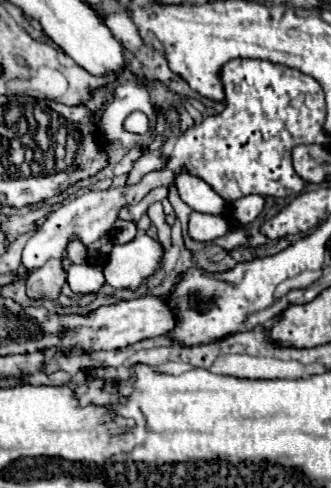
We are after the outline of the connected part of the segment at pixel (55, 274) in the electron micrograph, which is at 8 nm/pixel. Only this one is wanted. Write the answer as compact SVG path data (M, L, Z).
M52 258L30 274L26 282L26 294L32 300L58 300L64 284L66 270L62 268L62 258Z

